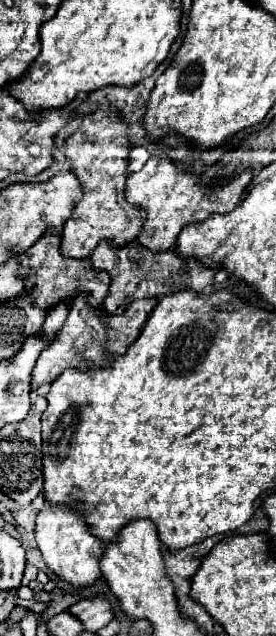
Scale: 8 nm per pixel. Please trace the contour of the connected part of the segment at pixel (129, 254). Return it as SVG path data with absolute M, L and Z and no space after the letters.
M101 241L91 255L91 263L93 263L93 269L107 271L111 277L109 295L103 303L103 309L105 309L103 319L107 315L121 315L129 307L129 303L133 303L135 299L161 299L165 295L171 295L173 291L183 291L183 289L203 291L203 287L213 285L215 273L217 273L217 269L199 269L199 261L191 261L185 257L179 259L175 249L153 253L145 247L139 247L137 243L129 243L117 249L109 245L107 241Z

